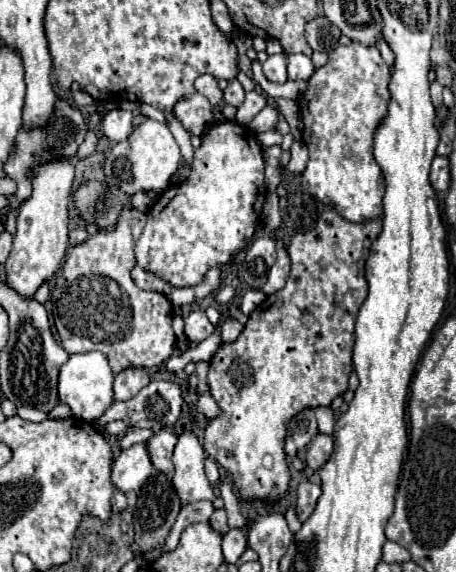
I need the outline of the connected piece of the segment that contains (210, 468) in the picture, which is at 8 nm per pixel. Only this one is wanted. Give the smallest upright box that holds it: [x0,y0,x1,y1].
[205,458,219,494]

